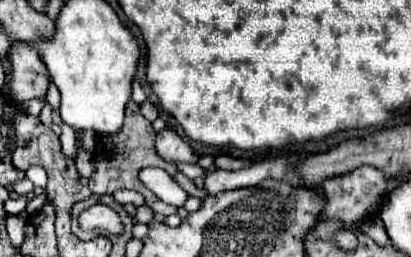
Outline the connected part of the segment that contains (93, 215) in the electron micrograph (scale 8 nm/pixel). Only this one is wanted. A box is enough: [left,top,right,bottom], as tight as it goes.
[80,205,123,235]

